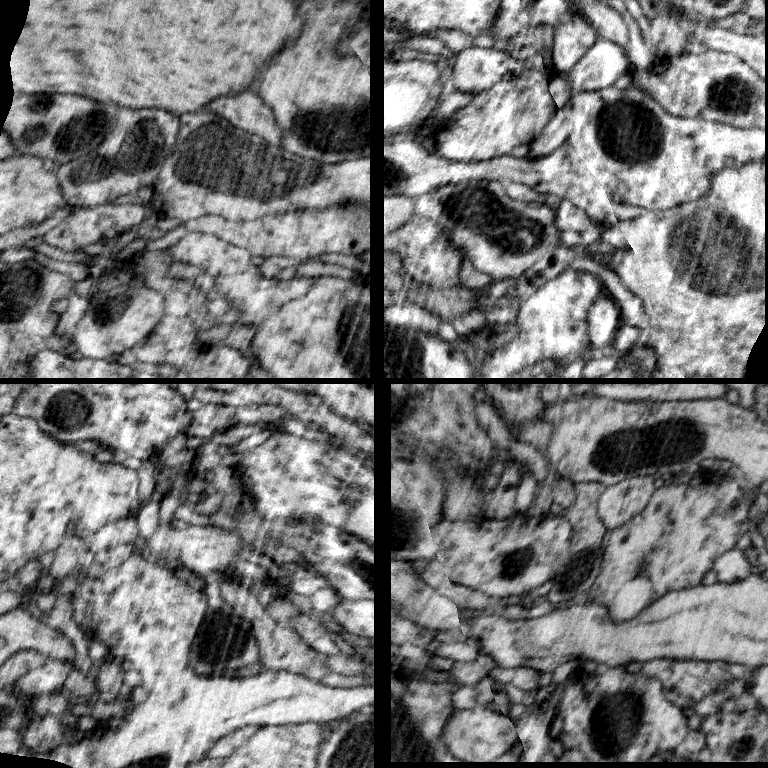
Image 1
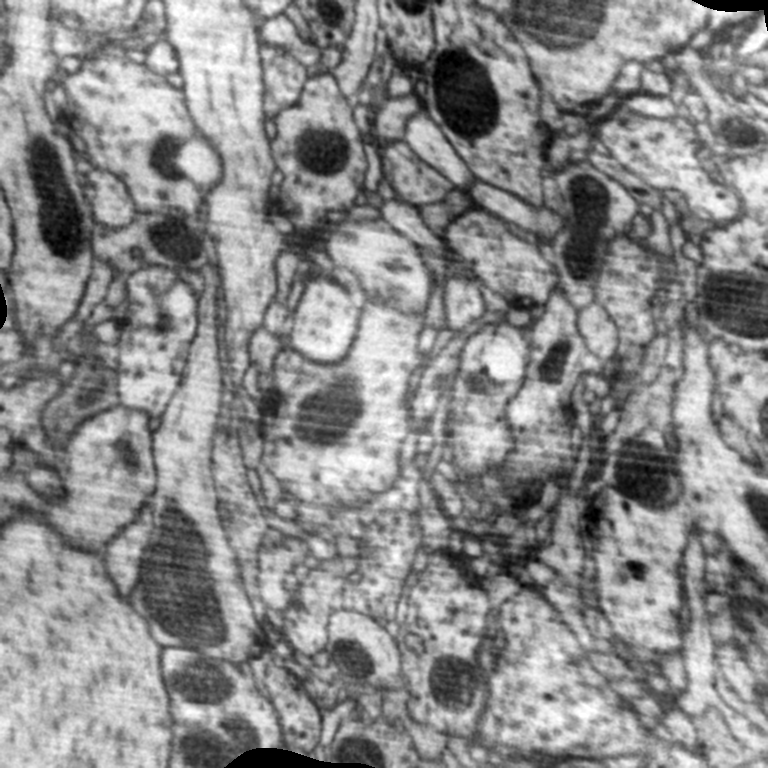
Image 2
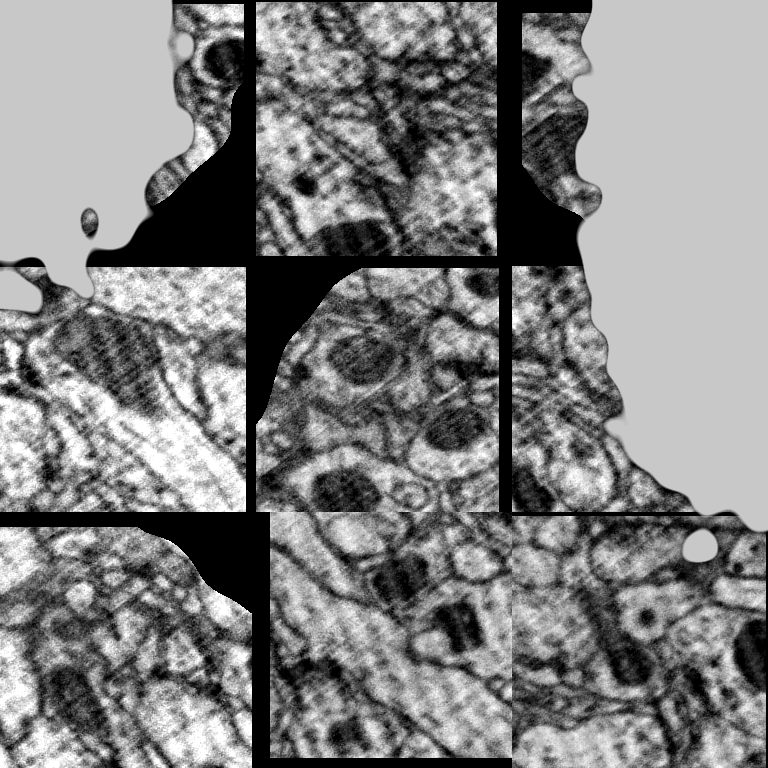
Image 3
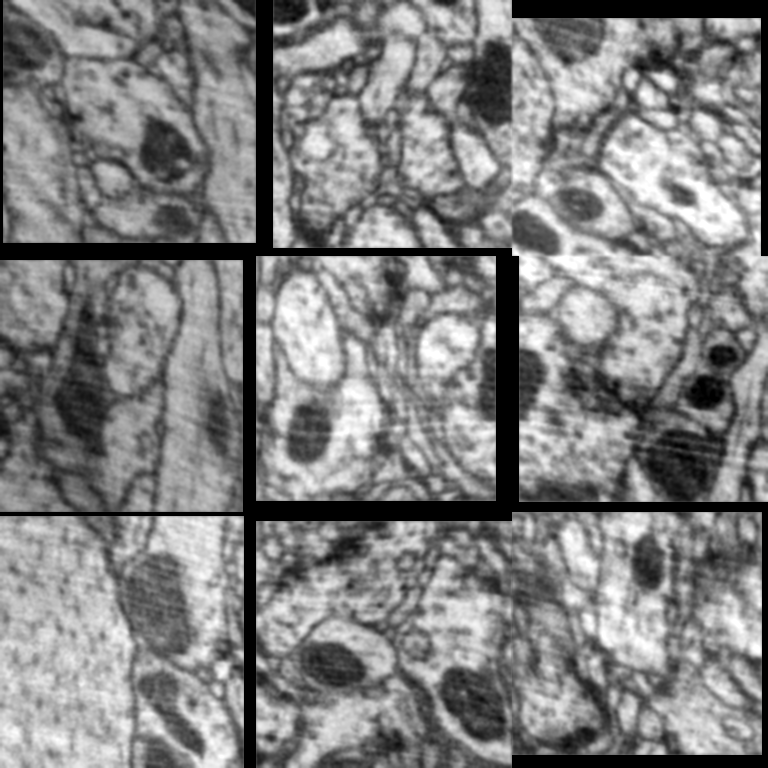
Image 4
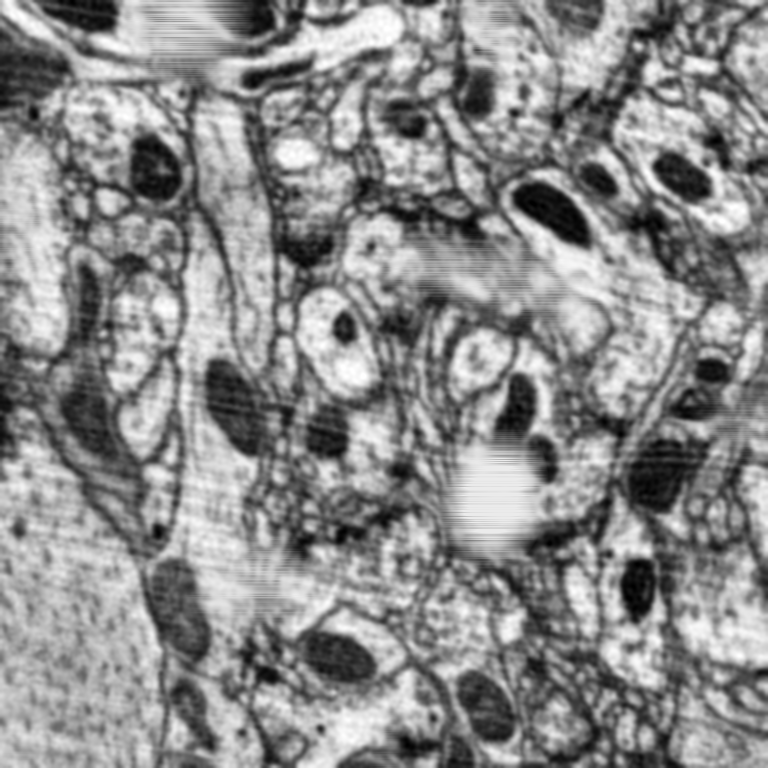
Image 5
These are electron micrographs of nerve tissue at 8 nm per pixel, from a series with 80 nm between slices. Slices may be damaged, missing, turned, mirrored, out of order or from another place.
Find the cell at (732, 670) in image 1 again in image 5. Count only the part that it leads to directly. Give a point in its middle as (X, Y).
(280, 108)

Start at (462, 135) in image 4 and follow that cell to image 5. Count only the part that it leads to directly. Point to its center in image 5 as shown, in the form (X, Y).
(470, 179)

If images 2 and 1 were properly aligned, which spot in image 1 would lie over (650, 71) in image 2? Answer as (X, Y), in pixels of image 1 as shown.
(643, 338)

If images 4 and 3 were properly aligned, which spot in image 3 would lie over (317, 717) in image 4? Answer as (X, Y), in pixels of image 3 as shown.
(427, 380)

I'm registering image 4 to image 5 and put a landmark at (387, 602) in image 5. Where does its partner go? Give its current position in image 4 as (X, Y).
(379, 604)

